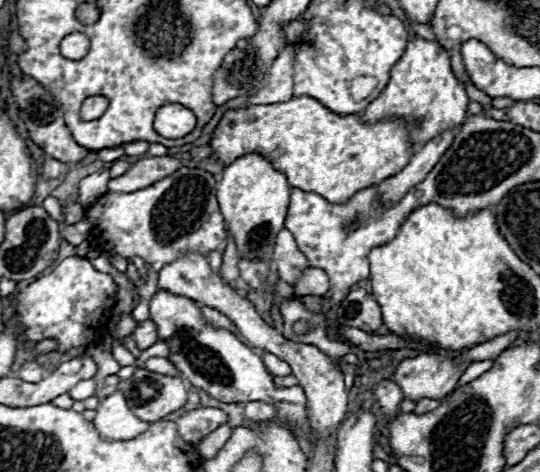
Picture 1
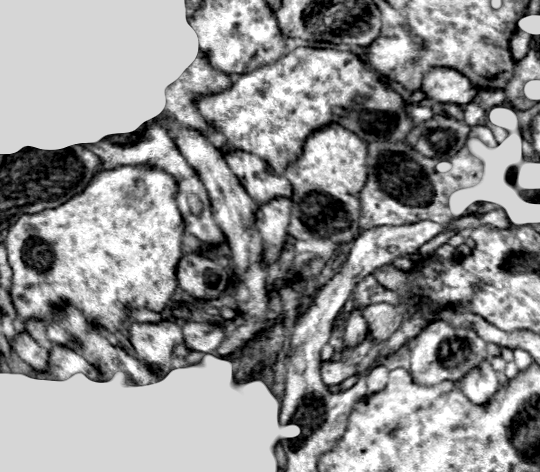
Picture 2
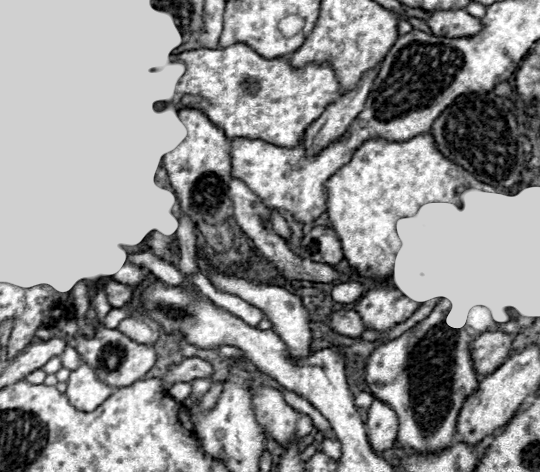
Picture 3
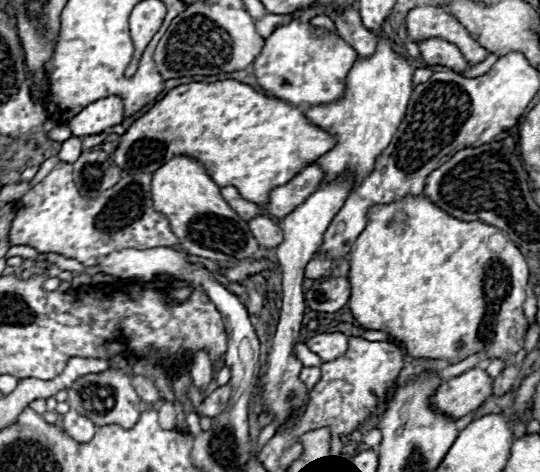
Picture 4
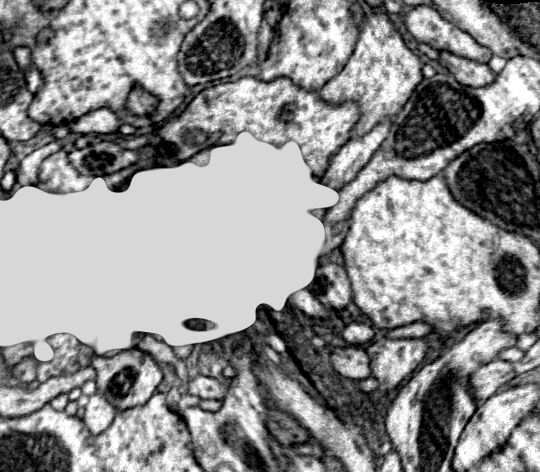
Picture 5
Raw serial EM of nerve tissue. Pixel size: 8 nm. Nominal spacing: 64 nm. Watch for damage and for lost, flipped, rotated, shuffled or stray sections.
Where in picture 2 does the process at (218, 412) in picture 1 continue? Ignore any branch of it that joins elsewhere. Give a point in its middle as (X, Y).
(333, 373)

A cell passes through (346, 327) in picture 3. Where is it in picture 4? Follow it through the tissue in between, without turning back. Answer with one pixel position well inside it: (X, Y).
(331, 346)

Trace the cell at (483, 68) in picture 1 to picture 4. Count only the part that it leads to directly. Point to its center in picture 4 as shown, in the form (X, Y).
(422, 23)

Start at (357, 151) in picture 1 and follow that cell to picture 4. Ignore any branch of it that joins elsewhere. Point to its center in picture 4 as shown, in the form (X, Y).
(249, 144)

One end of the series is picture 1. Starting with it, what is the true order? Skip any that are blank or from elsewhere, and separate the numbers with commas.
1, 3, 5, 2, 4

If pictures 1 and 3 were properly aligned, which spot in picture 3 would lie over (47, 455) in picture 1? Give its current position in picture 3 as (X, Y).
(31, 430)

